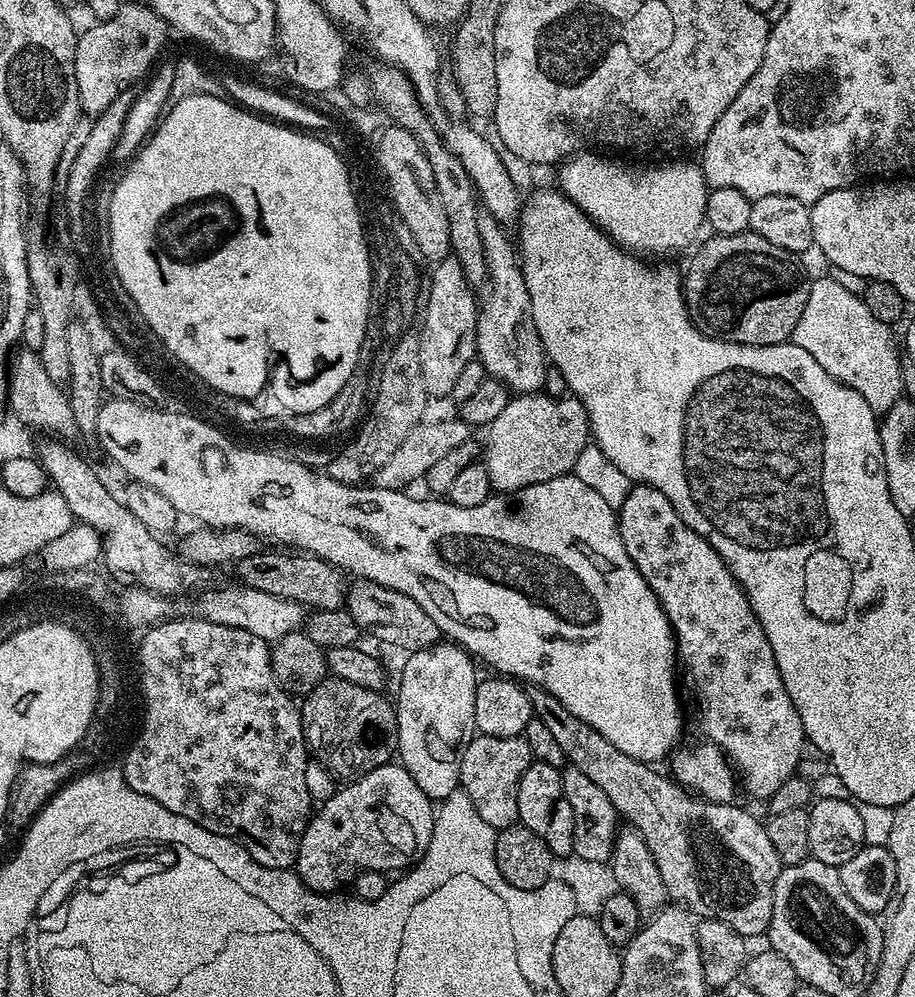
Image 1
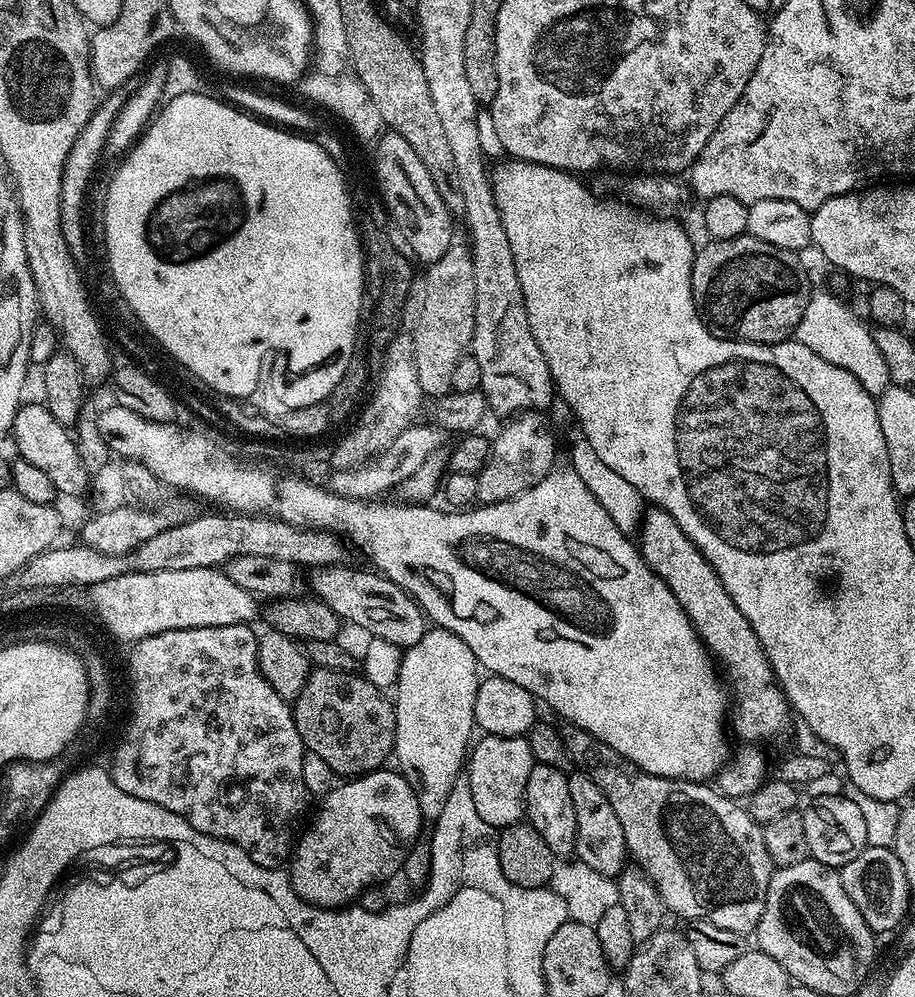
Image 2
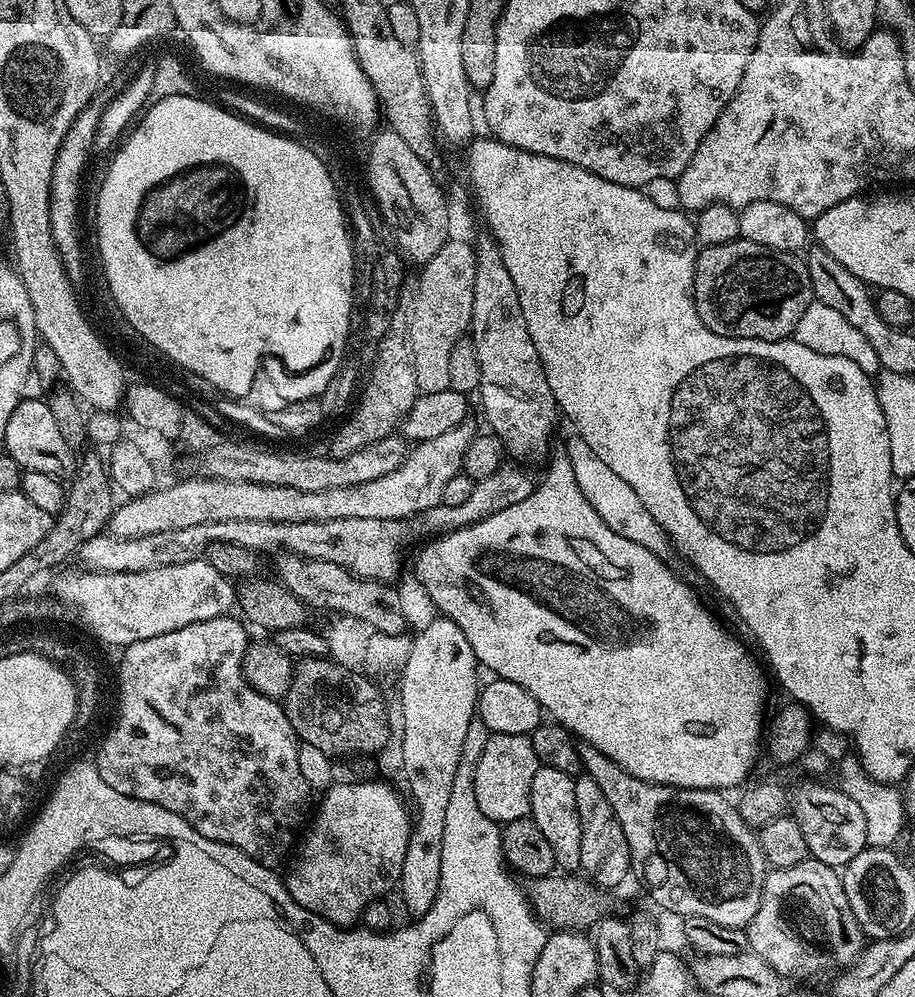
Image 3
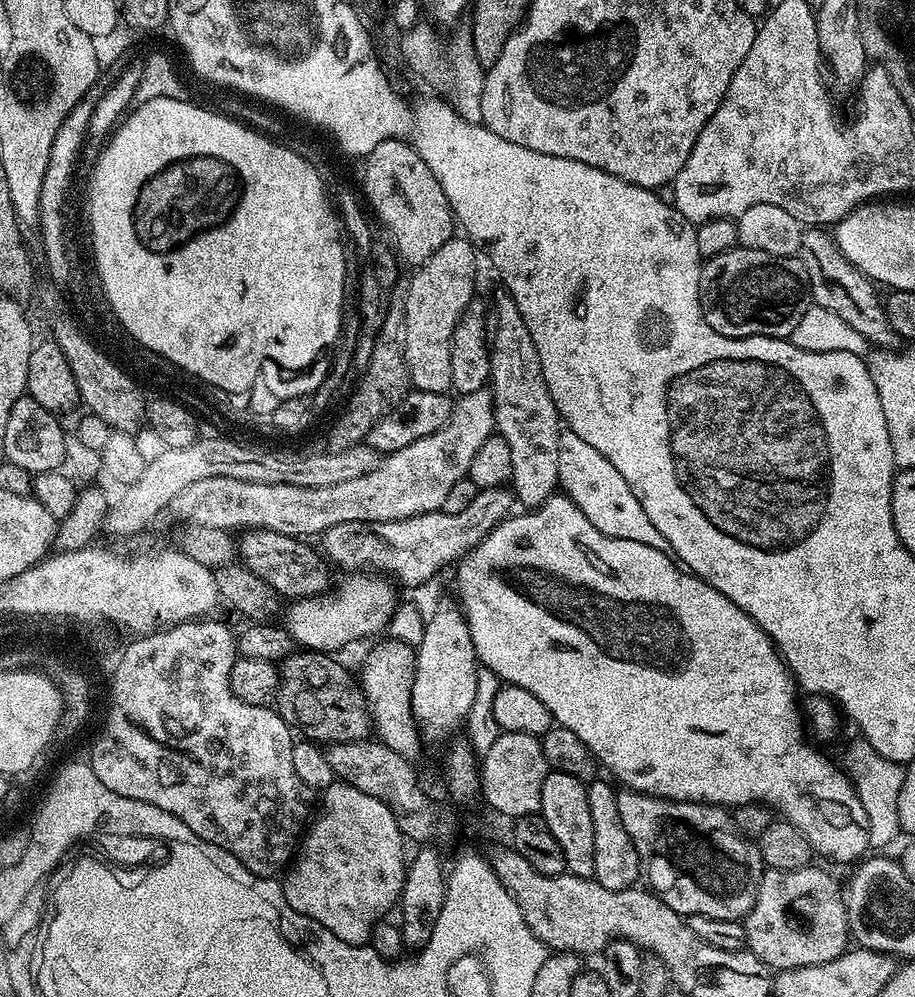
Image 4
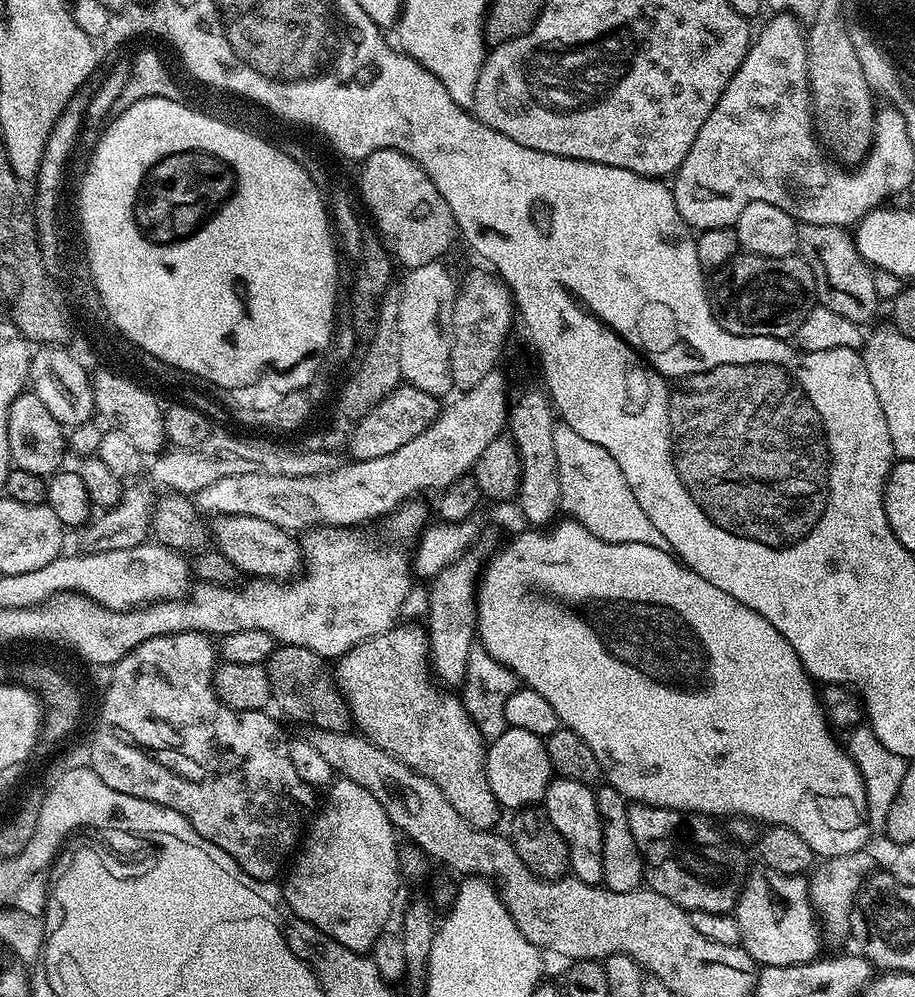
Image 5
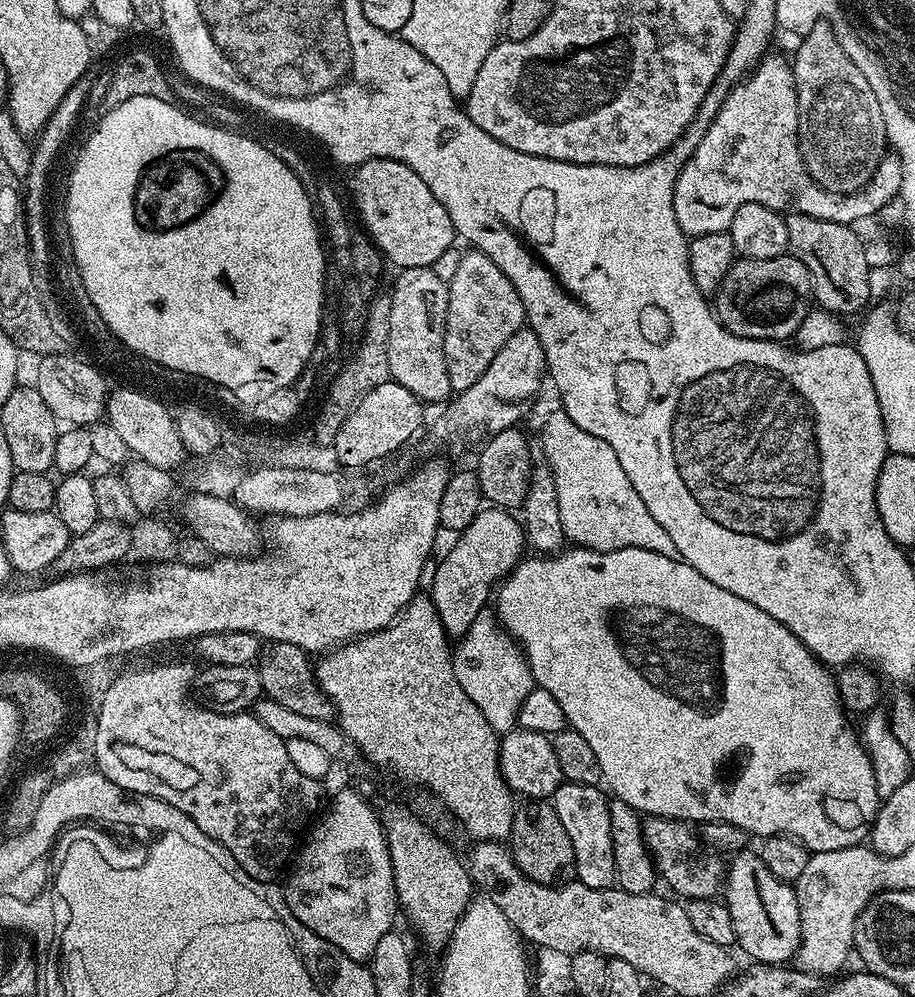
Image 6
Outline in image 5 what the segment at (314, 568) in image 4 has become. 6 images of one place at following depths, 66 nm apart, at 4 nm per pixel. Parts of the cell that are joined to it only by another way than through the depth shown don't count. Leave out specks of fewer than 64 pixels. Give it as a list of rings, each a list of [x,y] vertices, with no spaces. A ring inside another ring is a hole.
[[[250,514],[218,516],[211,521],[210,536],[215,551],[221,552],[237,573],[248,578],[265,578],[285,582],[301,575],[304,568],[304,549],[301,541],[285,528],[274,526],[262,518],[250,518]]]

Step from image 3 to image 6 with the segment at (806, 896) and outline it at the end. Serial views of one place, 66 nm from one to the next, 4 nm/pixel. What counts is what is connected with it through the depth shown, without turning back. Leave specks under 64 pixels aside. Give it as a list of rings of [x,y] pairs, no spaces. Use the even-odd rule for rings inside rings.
[[[739,851],[727,861],[722,899],[728,905],[730,918],[734,922],[736,944],[749,956],[749,961],[784,966],[795,957],[799,948],[800,906],[798,898],[795,896],[795,890],[791,883],[774,878],[774,874],[770,874],[770,870],[766,870],[762,858],[755,851],[750,851]]]

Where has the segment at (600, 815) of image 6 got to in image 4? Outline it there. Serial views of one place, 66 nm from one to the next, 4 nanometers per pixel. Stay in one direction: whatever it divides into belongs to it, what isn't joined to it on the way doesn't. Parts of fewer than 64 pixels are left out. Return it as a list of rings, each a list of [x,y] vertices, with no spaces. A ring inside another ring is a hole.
[[[549,771],[546,782],[542,782],[542,802],[539,815],[546,822],[550,834],[558,838],[558,846],[562,846],[565,869],[574,876],[594,877],[594,821],[590,819],[590,804],[585,781],[570,778],[570,774]]]

